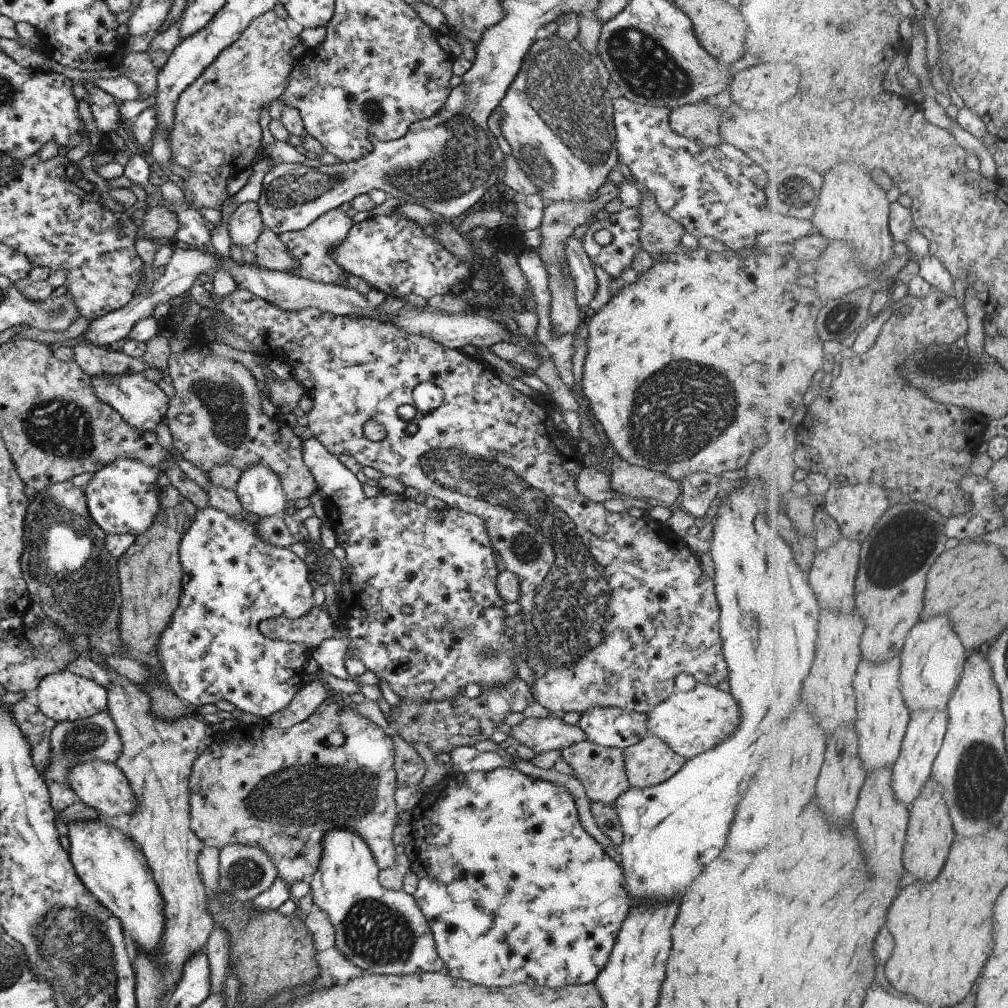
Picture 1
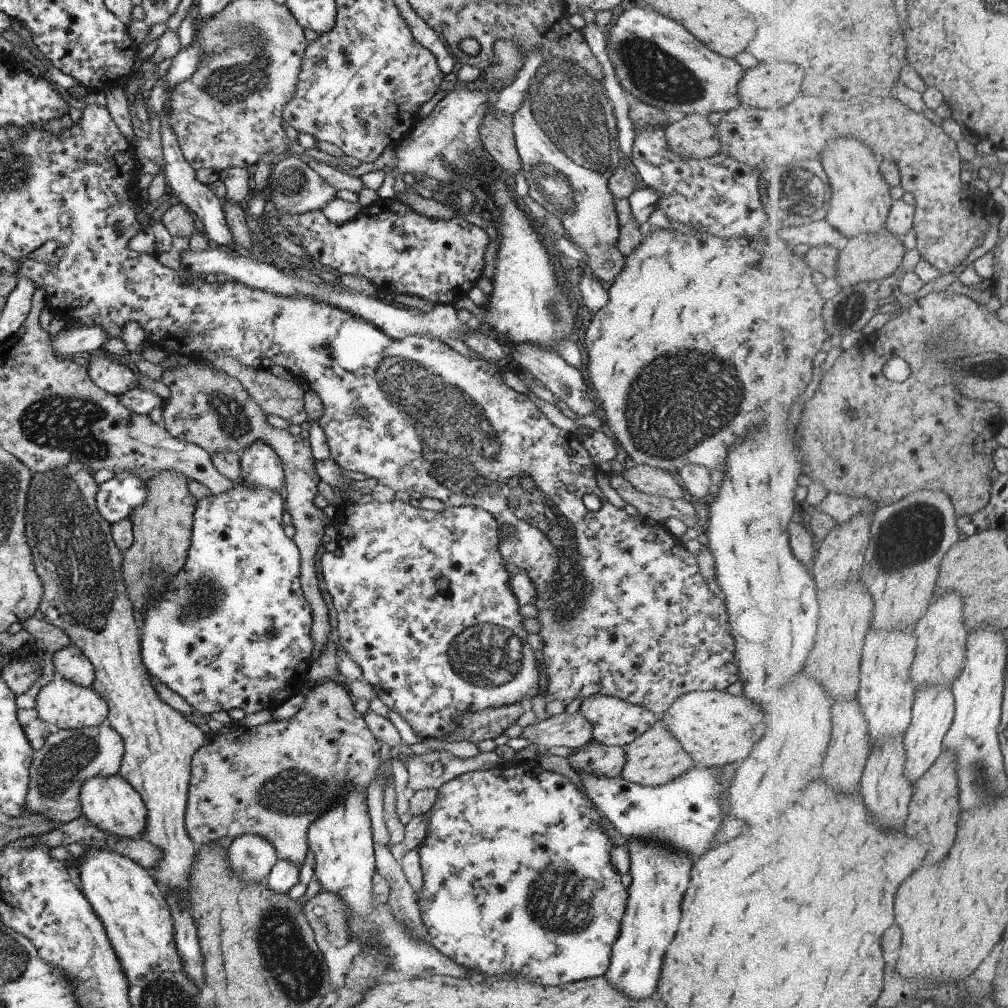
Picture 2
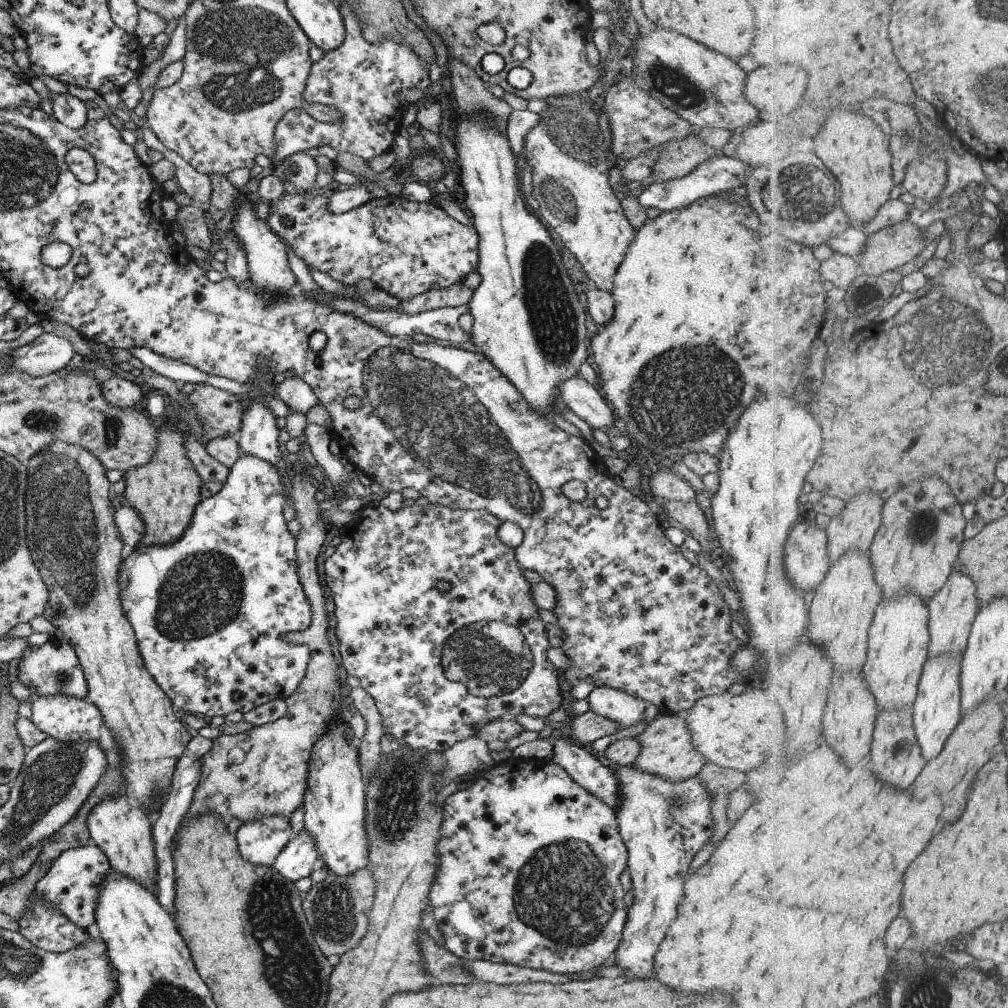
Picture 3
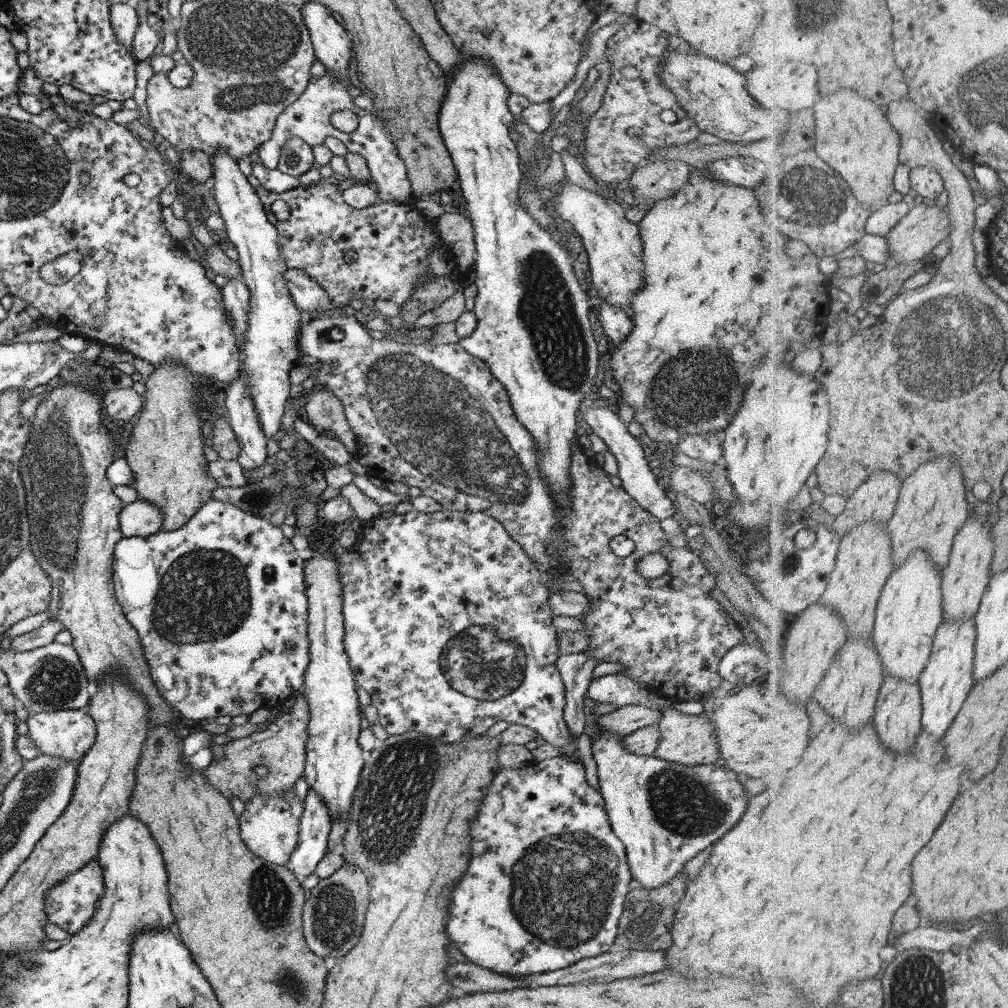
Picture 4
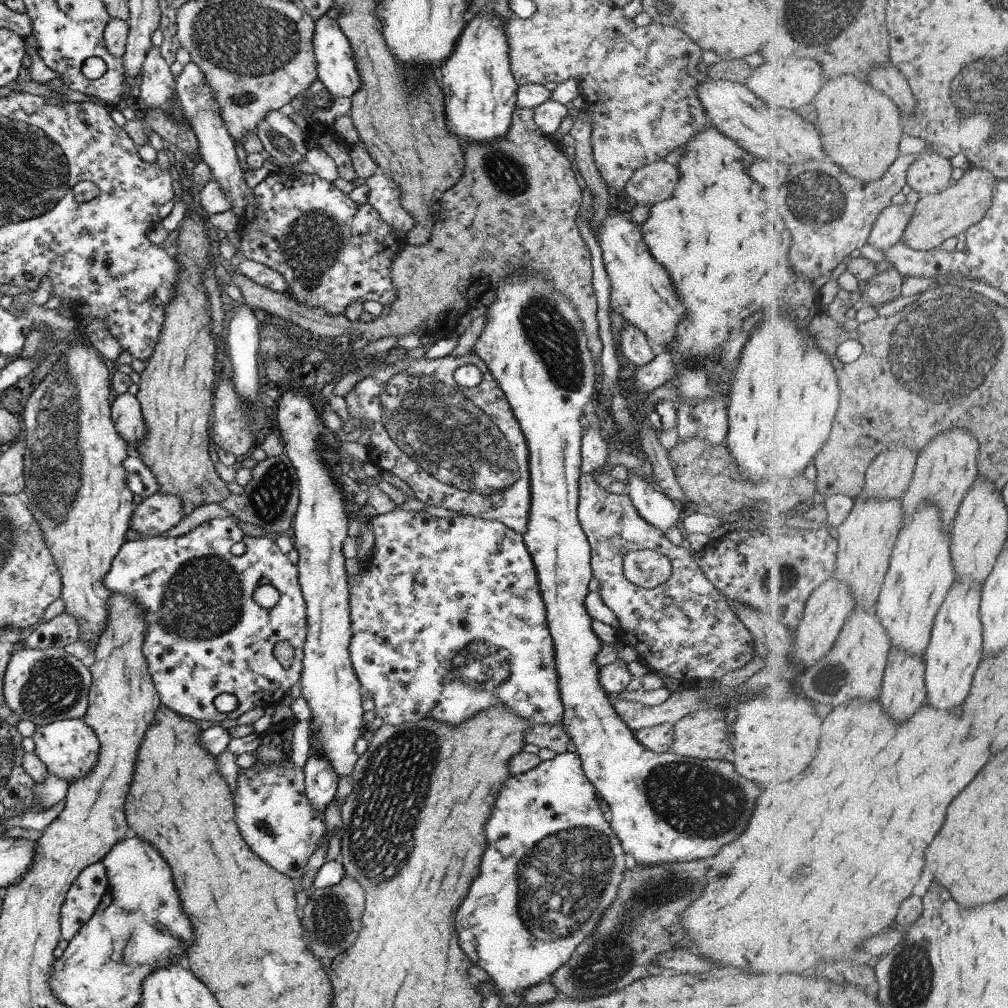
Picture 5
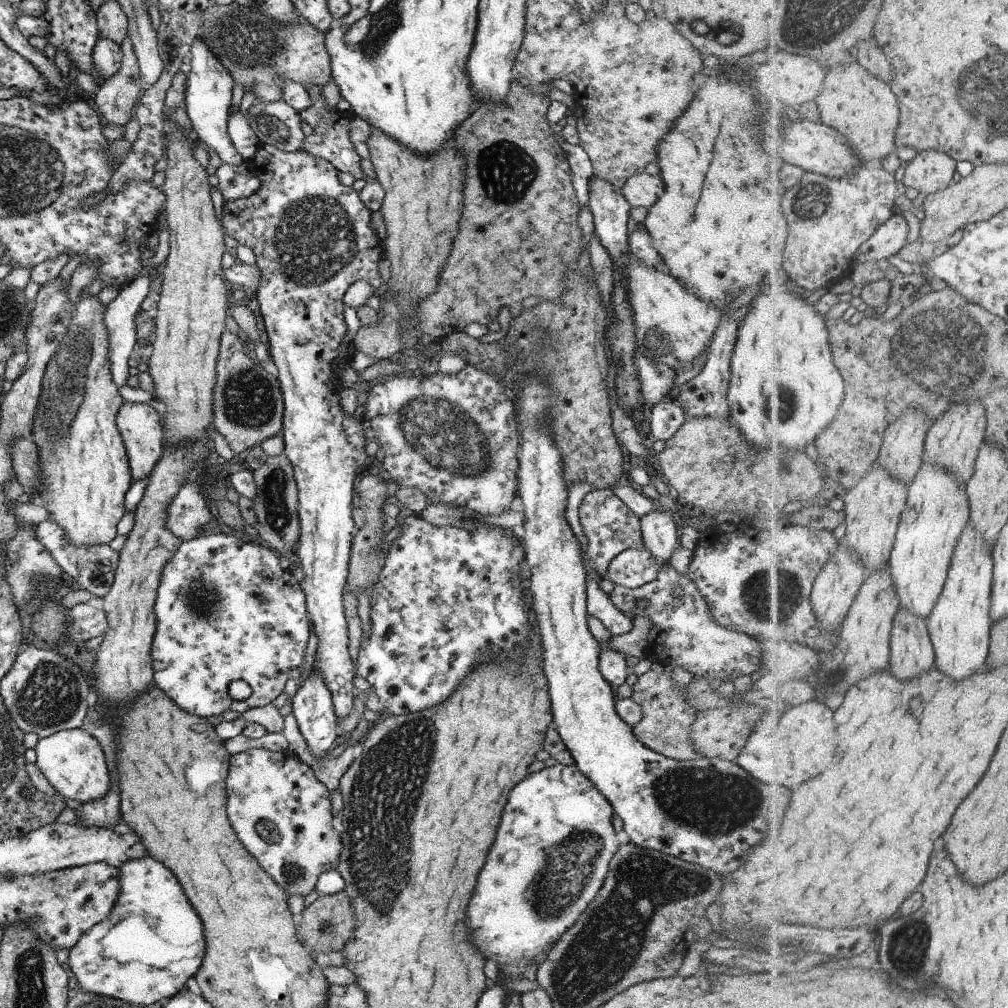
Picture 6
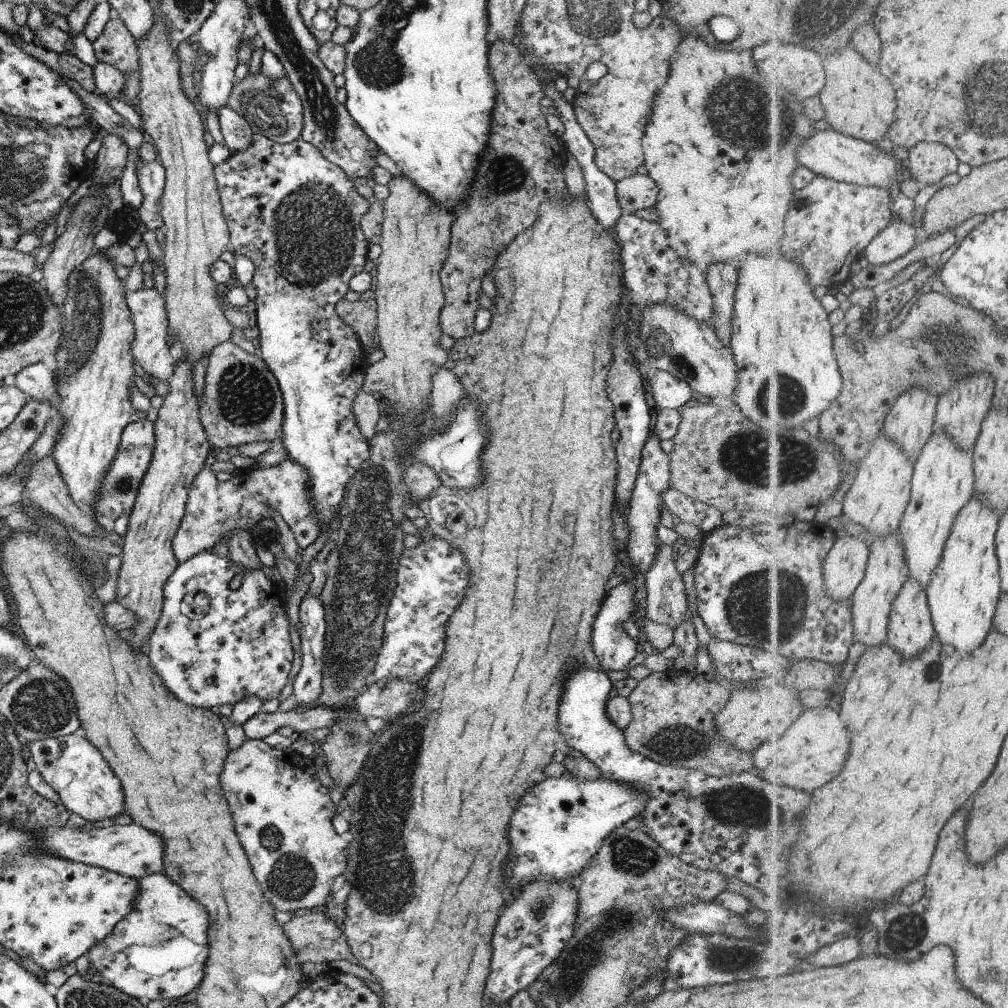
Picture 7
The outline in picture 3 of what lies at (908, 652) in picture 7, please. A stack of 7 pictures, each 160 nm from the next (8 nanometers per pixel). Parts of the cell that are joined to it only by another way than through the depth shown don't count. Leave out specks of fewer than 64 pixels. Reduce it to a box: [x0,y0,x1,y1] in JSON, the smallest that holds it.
[871,709,927,788]

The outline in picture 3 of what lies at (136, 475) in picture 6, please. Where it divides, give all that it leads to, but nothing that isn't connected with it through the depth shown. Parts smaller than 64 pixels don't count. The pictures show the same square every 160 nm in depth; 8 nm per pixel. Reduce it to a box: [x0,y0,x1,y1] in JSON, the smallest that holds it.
[99,376,144,409]

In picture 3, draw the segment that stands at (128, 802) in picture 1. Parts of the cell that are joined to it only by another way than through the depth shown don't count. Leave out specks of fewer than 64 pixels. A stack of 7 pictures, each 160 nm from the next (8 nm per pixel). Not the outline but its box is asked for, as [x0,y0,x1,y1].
[86,794,156,893]

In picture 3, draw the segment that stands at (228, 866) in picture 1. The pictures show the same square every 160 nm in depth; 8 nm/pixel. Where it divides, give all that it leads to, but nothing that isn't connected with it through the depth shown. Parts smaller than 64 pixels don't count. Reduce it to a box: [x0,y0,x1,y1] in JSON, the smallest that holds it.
[234,815,291,867]

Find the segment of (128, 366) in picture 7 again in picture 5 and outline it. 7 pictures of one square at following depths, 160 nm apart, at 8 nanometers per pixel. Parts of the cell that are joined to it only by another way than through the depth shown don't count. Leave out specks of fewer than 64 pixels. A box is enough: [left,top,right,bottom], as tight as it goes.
[22,329,134,643]

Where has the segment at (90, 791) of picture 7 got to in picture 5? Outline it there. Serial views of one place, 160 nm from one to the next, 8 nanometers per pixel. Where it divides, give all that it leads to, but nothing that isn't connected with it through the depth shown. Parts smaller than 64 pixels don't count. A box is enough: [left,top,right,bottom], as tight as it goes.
[31,719,99,784]

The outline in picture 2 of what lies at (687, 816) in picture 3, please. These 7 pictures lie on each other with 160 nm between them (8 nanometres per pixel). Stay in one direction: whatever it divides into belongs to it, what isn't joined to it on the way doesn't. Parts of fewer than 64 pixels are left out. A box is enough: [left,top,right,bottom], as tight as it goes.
[604,839,693,1000]

